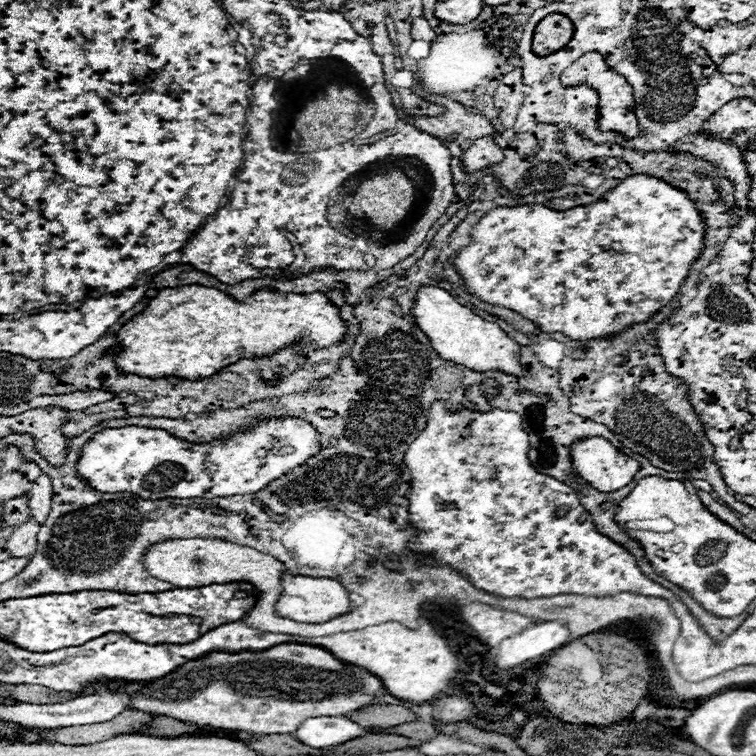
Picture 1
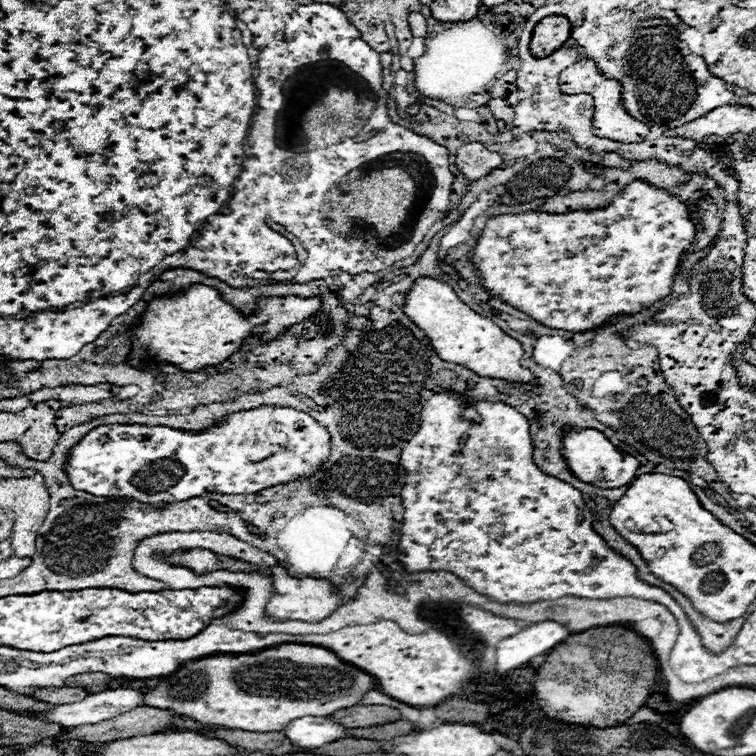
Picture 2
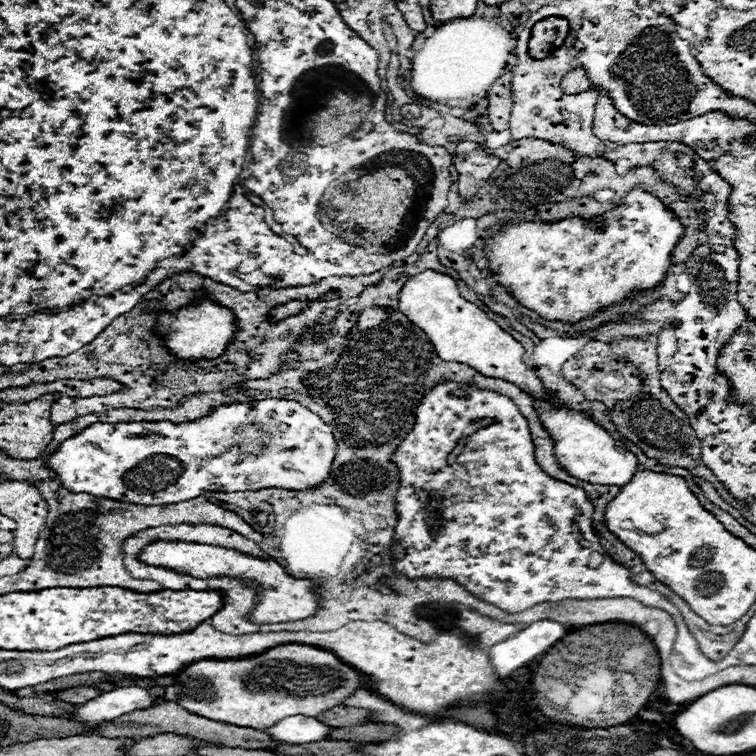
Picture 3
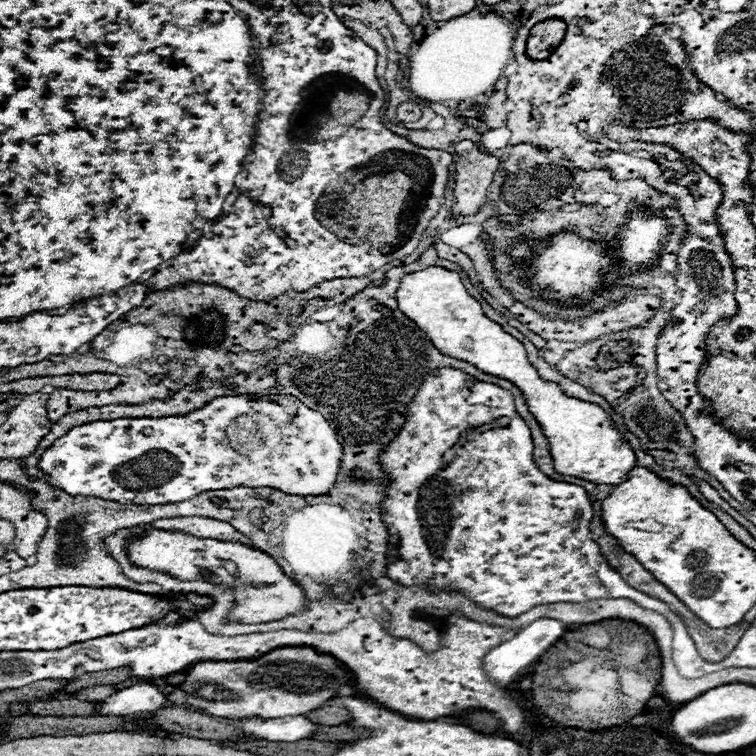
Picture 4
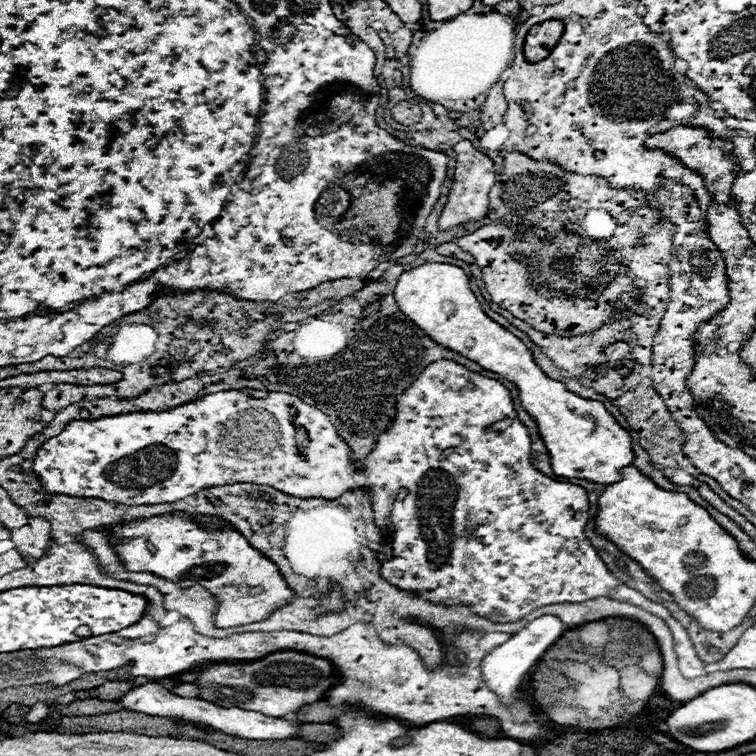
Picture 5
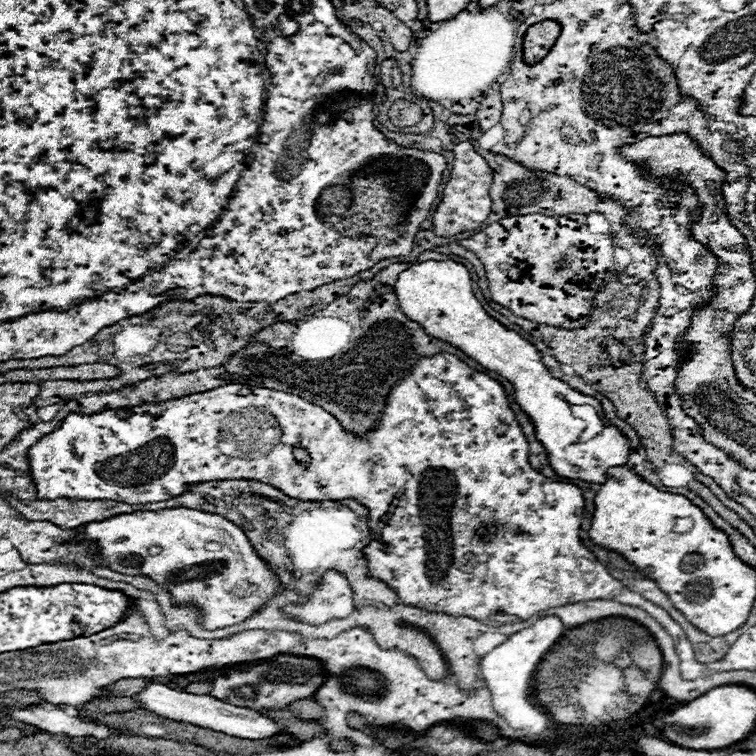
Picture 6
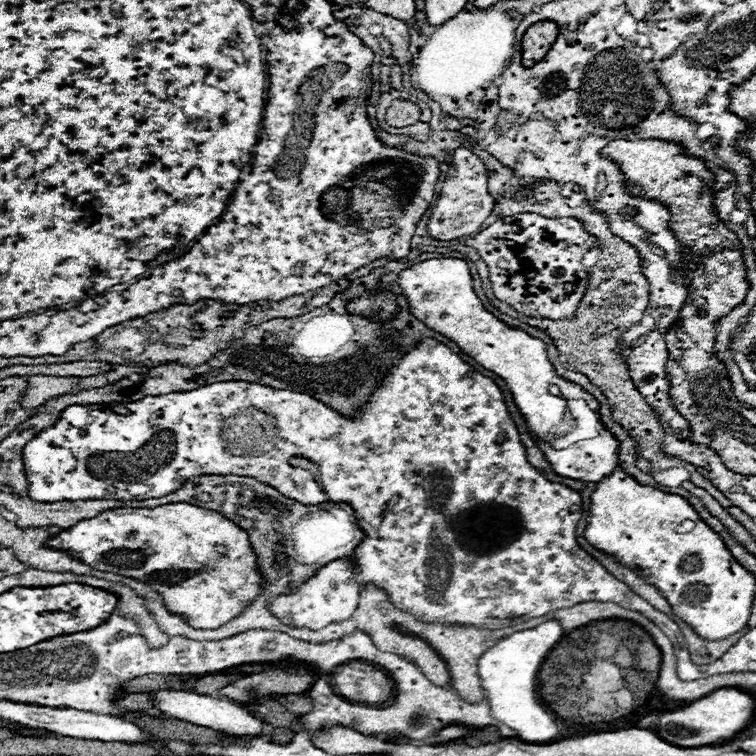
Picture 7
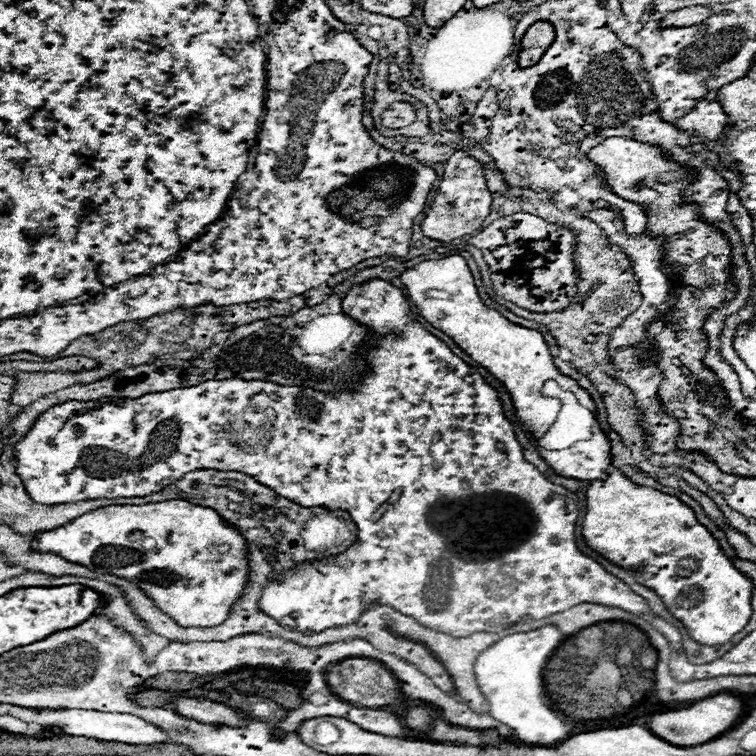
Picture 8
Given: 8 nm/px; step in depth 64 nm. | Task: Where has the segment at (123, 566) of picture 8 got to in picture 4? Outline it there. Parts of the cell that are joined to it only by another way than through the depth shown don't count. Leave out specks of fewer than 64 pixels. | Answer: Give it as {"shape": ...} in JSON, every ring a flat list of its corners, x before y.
{"shape":[[152,530,142,536,128,550,130,560,136,566,146,566,152,570,166,570,176,578,206,578,206,582,218,582,234,586,238,602,230,614,230,622,262,624,272,620,282,620,290,614,306,610,306,596,298,582,288,578,282,568,264,552,250,550,232,542,214,542,202,538,190,538,188,534,174,534]]}

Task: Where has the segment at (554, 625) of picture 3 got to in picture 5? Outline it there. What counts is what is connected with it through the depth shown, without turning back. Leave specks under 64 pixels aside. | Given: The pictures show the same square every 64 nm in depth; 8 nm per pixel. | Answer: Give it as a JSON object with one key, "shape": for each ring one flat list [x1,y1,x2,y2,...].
{"shape":[[542,616,542,618,536,618,534,622,530,622,526,628,522,628,518,634,514,634,510,640,506,640,504,644,496,646,488,656,482,658,482,678,486,678,486,684,490,686,490,690,494,690,502,702,510,704,516,700,514,694,508,694,514,690,516,682,522,680,522,676,544,656,544,652,564,634,566,626,554,618,554,616]]}

